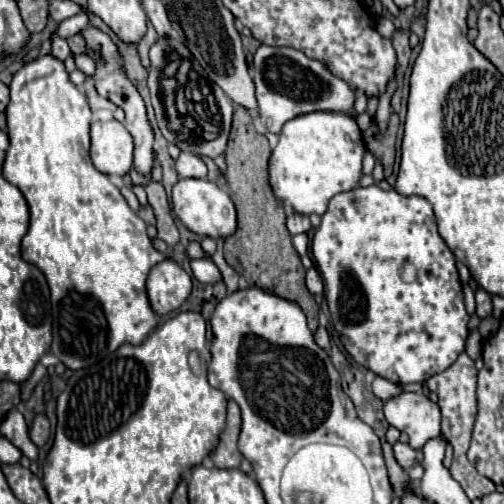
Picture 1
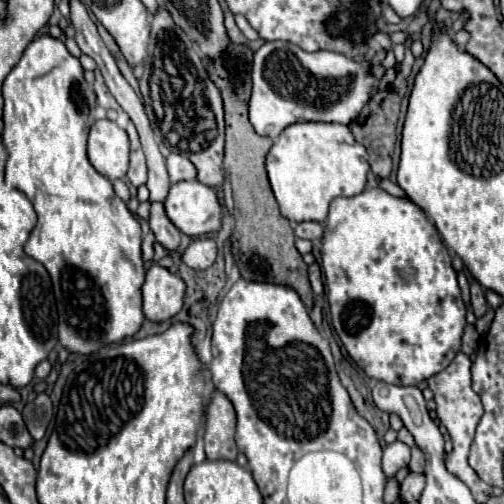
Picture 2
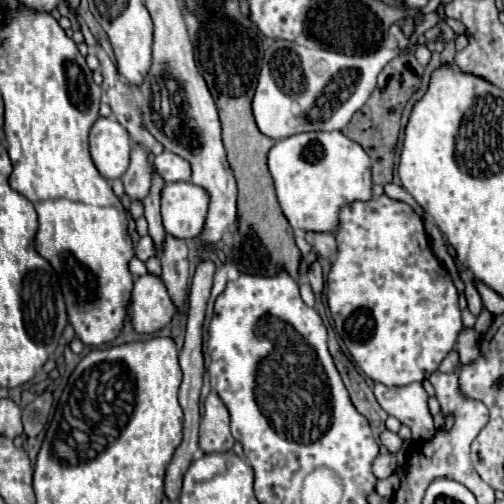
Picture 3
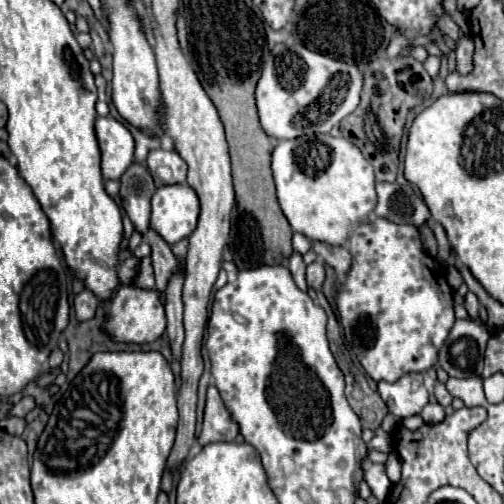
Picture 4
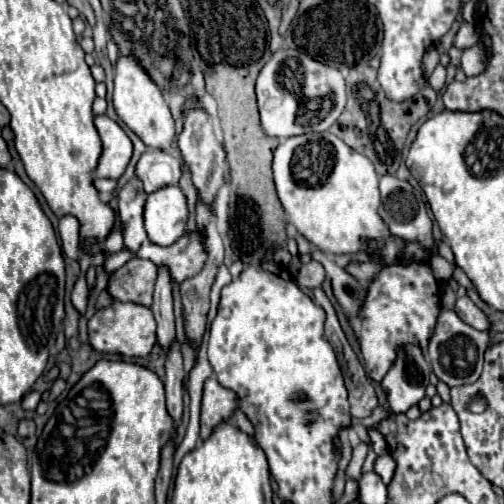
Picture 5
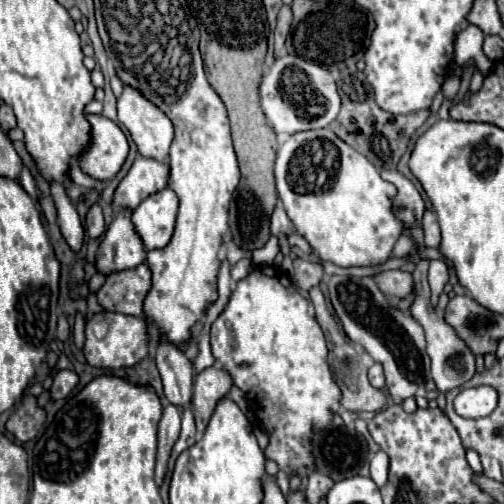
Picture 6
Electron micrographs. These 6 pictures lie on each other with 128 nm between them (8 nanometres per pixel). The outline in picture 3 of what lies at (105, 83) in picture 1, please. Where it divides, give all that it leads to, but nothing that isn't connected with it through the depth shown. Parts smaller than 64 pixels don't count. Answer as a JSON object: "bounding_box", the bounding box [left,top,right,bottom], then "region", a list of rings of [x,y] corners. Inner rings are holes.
{"bounding_box":[122,144,150,200],"region":[[[132,144],[132,156],[130,156],[130,166],[122,176],[126,194],[132,200],[142,200],[148,190],[150,190],[150,166],[148,166],[148,156],[140,144]]]}

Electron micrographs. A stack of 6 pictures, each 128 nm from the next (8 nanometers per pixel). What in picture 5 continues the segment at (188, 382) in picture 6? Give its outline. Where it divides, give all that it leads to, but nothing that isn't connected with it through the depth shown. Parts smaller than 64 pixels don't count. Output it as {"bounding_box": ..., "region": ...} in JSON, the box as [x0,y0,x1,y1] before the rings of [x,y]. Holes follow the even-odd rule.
{"bounding_box":[152,266,174,348],"region":[[[158,266],[158,278],[154,286],[152,312],[158,322],[158,342],[168,348],[174,340],[174,314],[172,314],[172,276],[168,266]]]}

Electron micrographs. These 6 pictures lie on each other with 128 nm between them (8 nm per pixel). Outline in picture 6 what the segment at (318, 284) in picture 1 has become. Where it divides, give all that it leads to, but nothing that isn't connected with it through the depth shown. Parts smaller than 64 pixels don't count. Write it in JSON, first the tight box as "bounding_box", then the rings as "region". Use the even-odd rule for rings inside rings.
{"bounding_box":[294,260,324,290],"region":[[[294,260],[294,284],[300,290],[310,290],[312,286],[318,286],[324,276],[324,264],[322,262],[310,262],[310,260]]]}

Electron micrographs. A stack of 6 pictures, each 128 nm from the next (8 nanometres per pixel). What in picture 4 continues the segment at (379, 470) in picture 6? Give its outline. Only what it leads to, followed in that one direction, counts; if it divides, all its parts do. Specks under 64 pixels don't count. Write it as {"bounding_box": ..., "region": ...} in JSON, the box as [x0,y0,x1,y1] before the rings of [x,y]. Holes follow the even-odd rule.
{"bounding_box":[386,452,400,484],"region":[[[390,452],[388,460],[386,460],[386,472],[388,472],[388,478],[392,484],[396,484],[400,480],[400,460],[398,460],[396,452]]]}

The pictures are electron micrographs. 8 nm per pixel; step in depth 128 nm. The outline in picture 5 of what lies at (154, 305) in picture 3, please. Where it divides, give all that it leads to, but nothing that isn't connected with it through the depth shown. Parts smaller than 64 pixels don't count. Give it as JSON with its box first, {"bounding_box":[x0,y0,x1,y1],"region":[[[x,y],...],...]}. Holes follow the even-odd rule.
{"bounding_box":[88,302,156,356],"region":[[[114,302],[110,308],[102,308],[90,318],[88,340],[100,352],[112,352],[124,356],[148,356],[152,346],[156,344],[156,320],[152,316],[152,310],[144,308],[142,304]],[[104,314],[110,314],[110,320],[106,320]]]}

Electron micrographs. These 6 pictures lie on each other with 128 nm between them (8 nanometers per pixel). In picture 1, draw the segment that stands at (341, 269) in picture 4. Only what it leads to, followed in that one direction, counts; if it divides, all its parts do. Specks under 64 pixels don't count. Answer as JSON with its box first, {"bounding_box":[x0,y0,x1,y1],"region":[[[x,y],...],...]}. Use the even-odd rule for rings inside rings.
{"bounding_box":[286,212,312,234],"region":[[[292,212],[288,218],[286,218],[286,226],[290,230],[290,234],[300,234],[300,232],[308,232],[312,226],[310,226],[310,220],[308,216],[304,214],[298,214],[298,212]]]}

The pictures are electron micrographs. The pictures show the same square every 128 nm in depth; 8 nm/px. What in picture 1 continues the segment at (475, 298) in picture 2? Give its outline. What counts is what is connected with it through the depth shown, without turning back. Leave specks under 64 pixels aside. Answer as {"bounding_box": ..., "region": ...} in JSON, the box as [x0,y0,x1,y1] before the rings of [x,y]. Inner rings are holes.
{"bounding_box":[476,288,492,318],"region":[[[482,288],[476,292],[476,314],[478,318],[488,318],[492,314],[492,298]]]}

